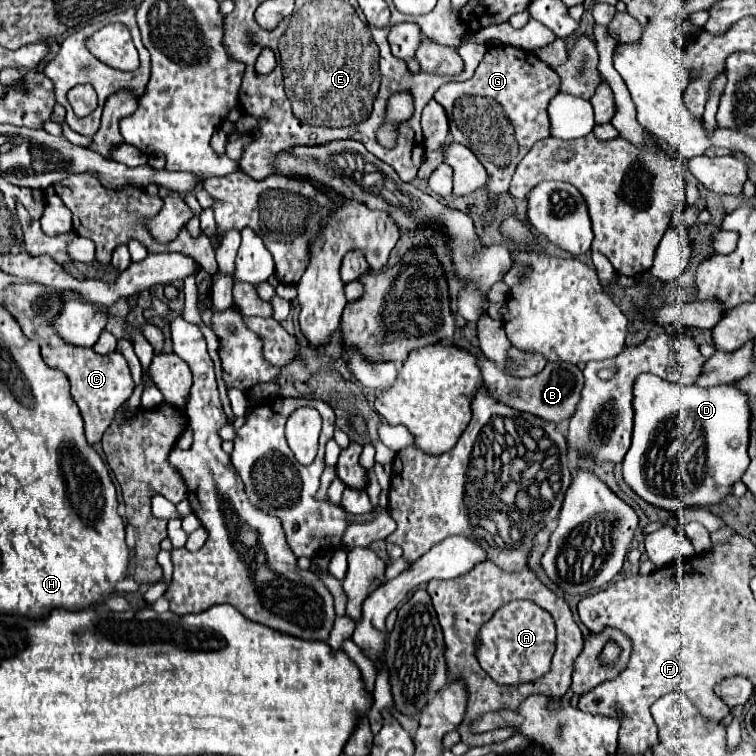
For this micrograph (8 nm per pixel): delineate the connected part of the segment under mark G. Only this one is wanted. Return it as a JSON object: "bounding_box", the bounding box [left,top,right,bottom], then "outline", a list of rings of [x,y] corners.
{"bounding_box":[434,46,560,198],"outline":[[[488,46],[488,52],[484,54],[482,62],[478,64],[478,68],[476,68],[476,72],[474,72],[474,78],[470,78],[470,80],[466,80],[466,82],[448,82],[448,84],[444,84],[442,88],[438,88],[438,90],[436,90],[434,98],[436,98],[436,100],[446,108],[446,114],[448,114],[448,120],[450,120],[450,132],[452,132],[454,142],[458,142],[458,144],[462,144],[462,146],[468,146],[468,148],[476,154],[476,158],[484,164],[484,168],[488,170],[488,174],[490,174],[488,192],[490,192],[490,196],[492,196],[492,198],[496,198],[498,194],[502,194],[502,192],[506,192],[506,190],[508,190],[508,184],[510,184],[510,180],[512,180],[514,168],[516,168],[516,164],[518,164],[518,162],[528,154],[528,150],[530,150],[538,140],[544,140],[544,138],[548,138],[548,136],[550,136],[550,124],[548,124],[546,104],[548,104],[548,102],[550,102],[550,98],[554,98],[558,92],[560,92],[560,76],[558,76],[558,74],[556,74],[548,64],[544,64],[544,62],[542,62],[542,60],[538,60],[534,54],[530,54],[528,50],[514,48],[514,46]]]}

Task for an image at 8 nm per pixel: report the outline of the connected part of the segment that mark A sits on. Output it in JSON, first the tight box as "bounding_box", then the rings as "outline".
{"bounding_box":[478,600,556,686],"outline":[[[512,600],[510,604],[504,604],[478,632],[480,636],[480,650],[478,650],[478,662],[484,668],[486,674],[492,676],[492,680],[496,684],[502,686],[520,686],[526,682],[534,682],[538,678],[542,678],[542,674],[546,674],[550,670],[550,660],[554,656],[554,636],[556,636],[556,628],[554,628],[554,618],[538,608],[532,600]]]}

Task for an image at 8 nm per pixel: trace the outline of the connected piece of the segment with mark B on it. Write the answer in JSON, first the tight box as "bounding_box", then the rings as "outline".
{"bounding_box":[454,340,584,422],"outline":[[[454,340],[458,346],[462,348],[468,348],[470,352],[474,352],[478,358],[480,358],[480,368],[482,368],[482,374],[484,374],[484,384],[486,384],[486,390],[488,394],[498,400],[500,404],[506,404],[506,406],[512,406],[516,410],[522,410],[522,412],[530,412],[530,414],[536,414],[548,422],[560,422],[564,418],[570,418],[576,410],[576,404],[580,400],[580,392],[582,392],[582,384],[584,384],[584,376],[582,376],[582,370],[576,366],[576,364],[570,364],[570,362],[548,362],[546,368],[540,372],[540,374],[534,374],[530,378],[514,378],[514,376],[508,376],[506,372],[502,372],[502,368],[494,366],[494,362],[486,360],[478,350],[470,348],[466,340]]]}

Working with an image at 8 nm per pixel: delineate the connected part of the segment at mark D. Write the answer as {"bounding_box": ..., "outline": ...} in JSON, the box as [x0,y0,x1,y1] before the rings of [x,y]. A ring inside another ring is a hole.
{"bounding_box":[624,376,750,512],"outline":[[[654,376],[654,384],[648,388],[634,388],[634,432],[632,446],[624,458],[624,480],[626,484],[646,502],[674,510],[686,512],[690,506],[714,506],[730,494],[734,482],[742,478],[750,464],[748,444],[750,444],[750,404],[746,392],[732,384],[720,384],[712,388],[702,386],[684,386],[676,382],[662,380]],[[680,442],[680,450],[676,458],[672,458],[672,444]]]}

